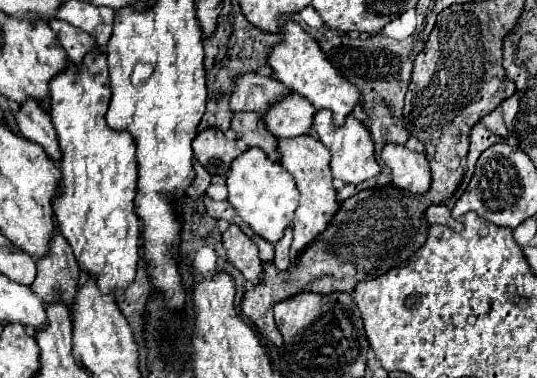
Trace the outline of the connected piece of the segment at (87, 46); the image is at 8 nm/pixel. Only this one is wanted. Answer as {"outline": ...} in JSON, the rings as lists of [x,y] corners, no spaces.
{"outline":[[[54,19],[54,21],[50,21],[50,27],[58,35],[60,45],[66,49],[66,53],[68,53],[72,63],[80,63],[88,53],[96,51],[96,47],[98,47],[94,37],[90,37],[82,29],[72,27],[70,23]]]}

